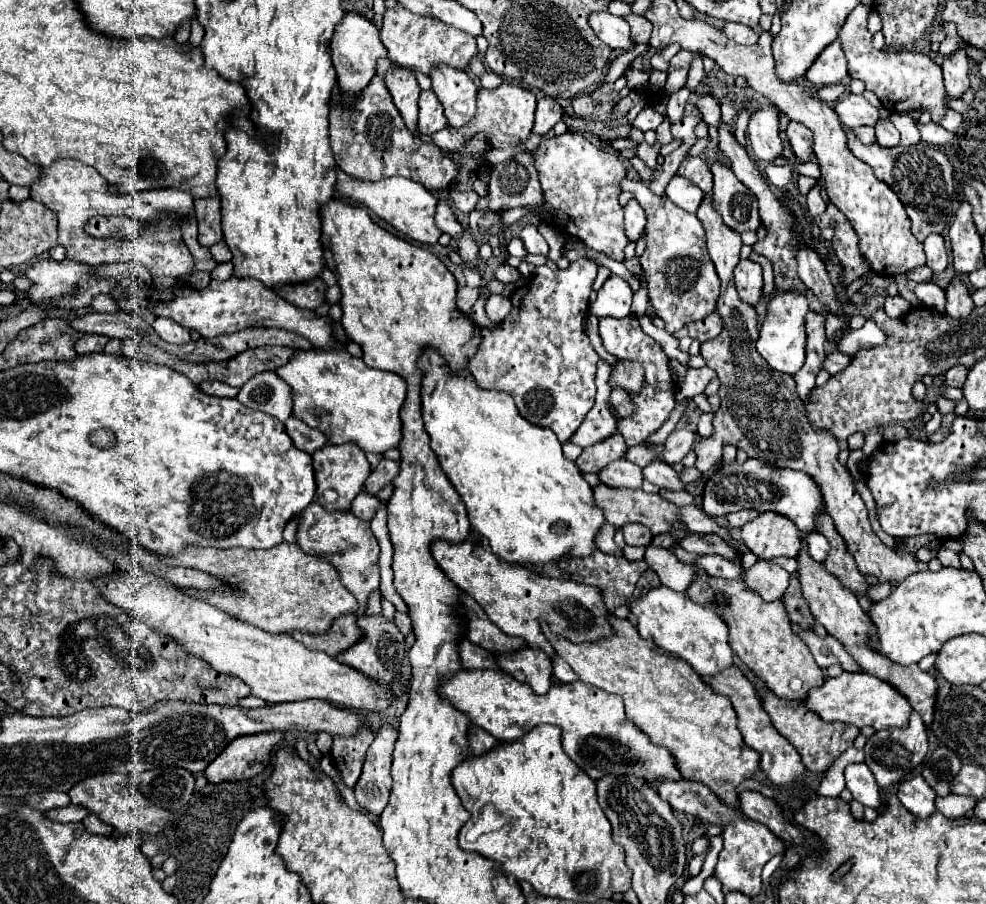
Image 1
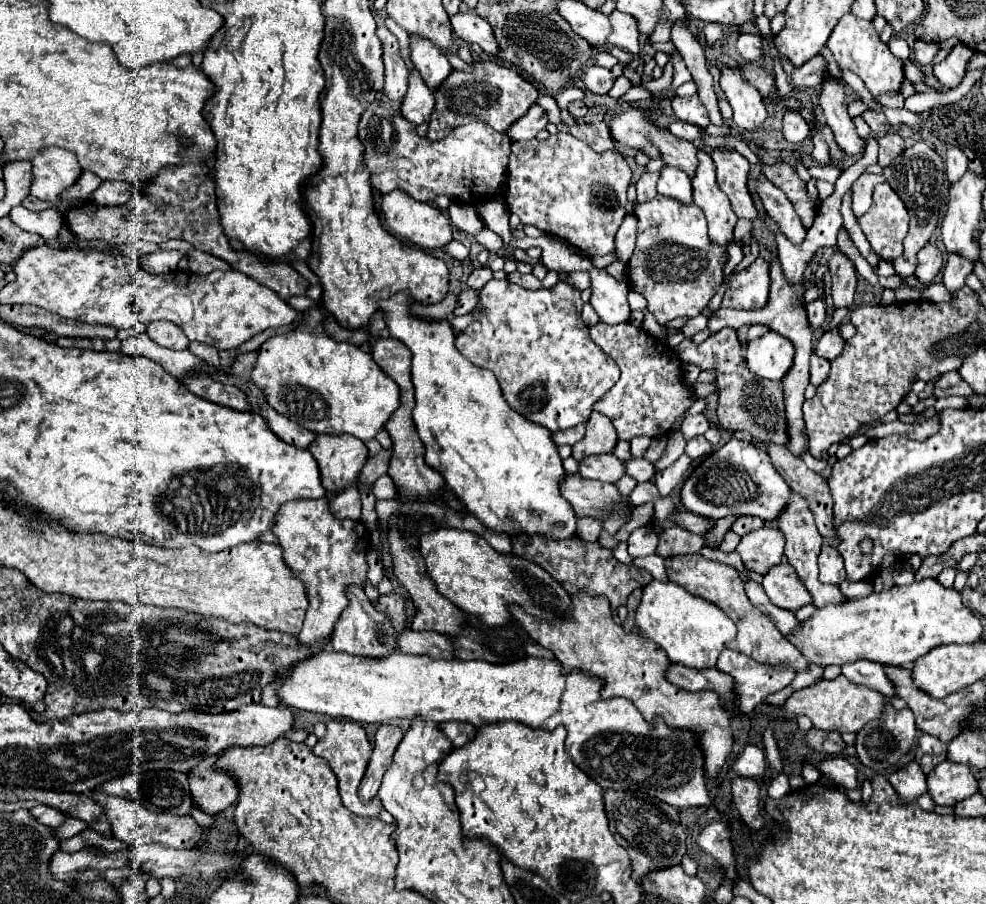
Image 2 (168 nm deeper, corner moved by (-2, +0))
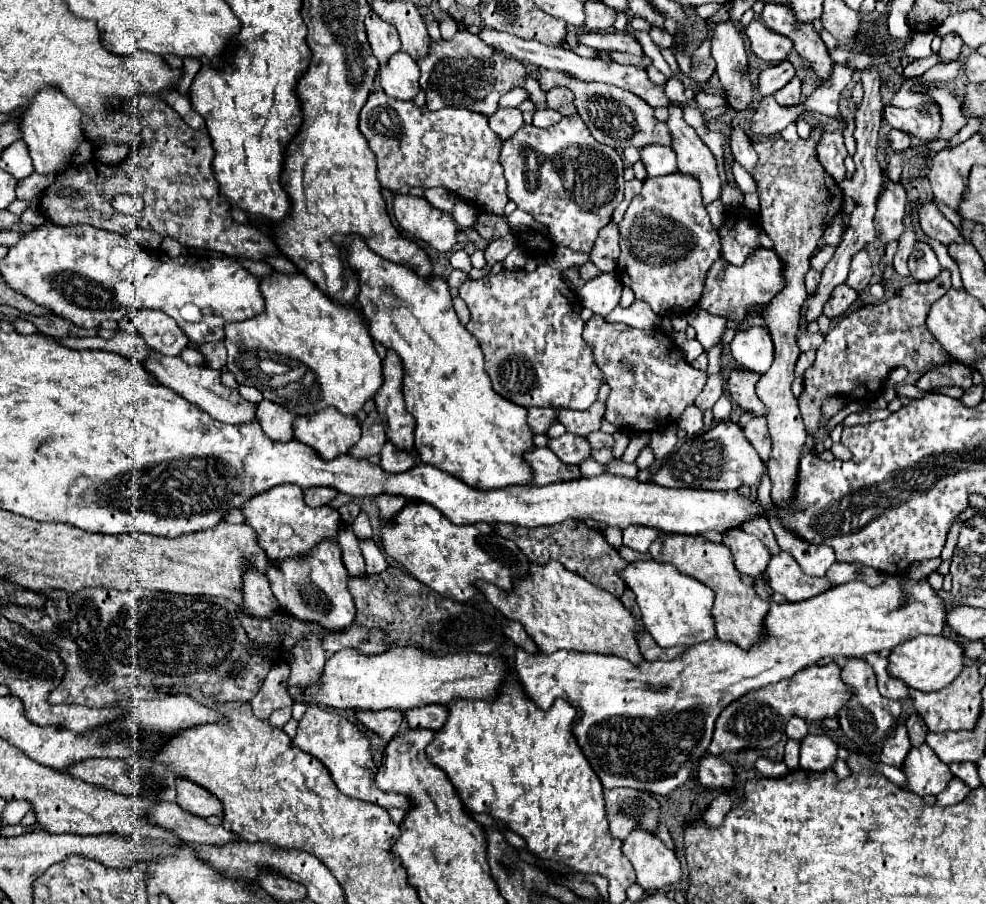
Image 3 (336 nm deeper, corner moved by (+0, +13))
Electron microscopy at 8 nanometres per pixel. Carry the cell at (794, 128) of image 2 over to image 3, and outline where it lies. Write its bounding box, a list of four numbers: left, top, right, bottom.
[775,77,801,105]

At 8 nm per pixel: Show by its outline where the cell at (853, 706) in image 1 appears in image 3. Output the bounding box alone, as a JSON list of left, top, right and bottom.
[709,663,851,755]

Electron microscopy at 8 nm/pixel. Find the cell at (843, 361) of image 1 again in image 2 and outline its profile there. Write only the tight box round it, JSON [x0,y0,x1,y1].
[811,354,831,386]

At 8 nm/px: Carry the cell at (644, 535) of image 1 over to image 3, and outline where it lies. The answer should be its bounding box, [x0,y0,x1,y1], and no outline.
[623,525,657,553]

